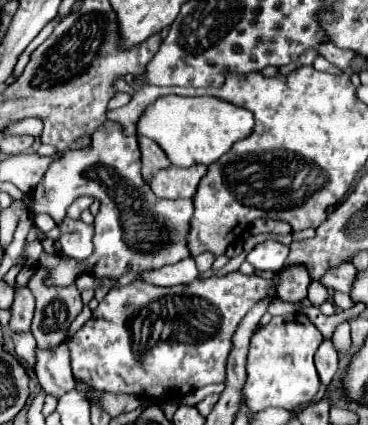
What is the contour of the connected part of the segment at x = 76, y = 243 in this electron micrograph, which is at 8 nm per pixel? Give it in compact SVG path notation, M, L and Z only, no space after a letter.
M67 218L61 226L61 250L65 254L69 254L71 258L77 258L77 260L85 260L89 258L89 254L93 254L93 226L87 226L83 224L81 220L71 220Z

